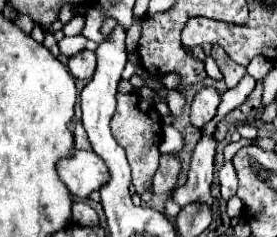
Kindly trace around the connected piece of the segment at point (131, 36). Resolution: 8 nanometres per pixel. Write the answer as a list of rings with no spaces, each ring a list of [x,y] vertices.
[[[134,19],[134,25],[126,31],[126,52],[127,55],[131,55],[136,51],[136,45],[138,45],[138,33],[140,33],[140,19]]]

